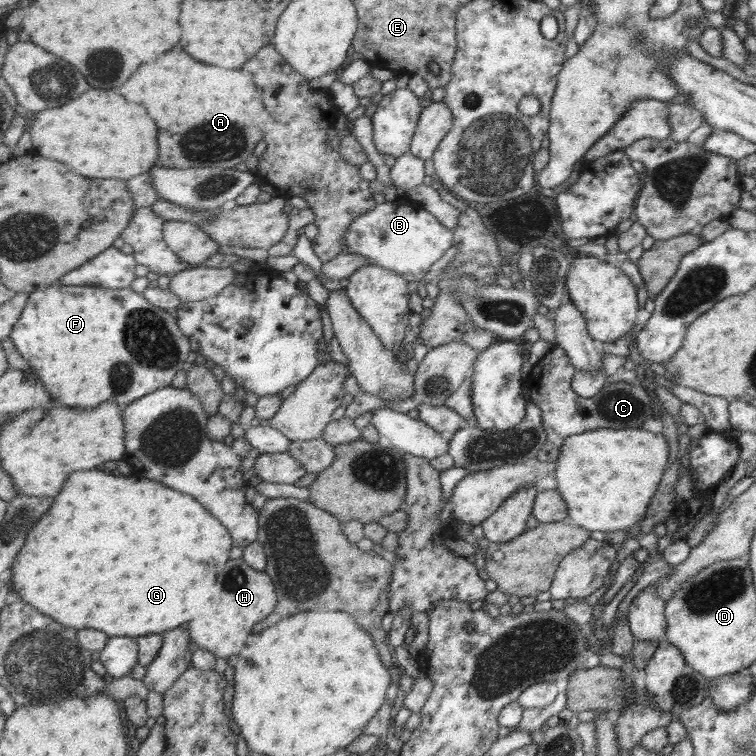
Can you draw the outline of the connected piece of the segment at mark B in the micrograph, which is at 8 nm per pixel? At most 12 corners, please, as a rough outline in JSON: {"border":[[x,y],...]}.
{"border":[[400,194],[358,215],[342,254],[419,281],[453,230]]}

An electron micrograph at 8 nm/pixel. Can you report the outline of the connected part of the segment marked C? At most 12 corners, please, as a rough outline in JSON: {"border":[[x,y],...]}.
{"border":[[555,344],[524,378],[547,435],[535,456],[556,464],[568,436],[642,429],[660,402],[637,382],[583,398]]}

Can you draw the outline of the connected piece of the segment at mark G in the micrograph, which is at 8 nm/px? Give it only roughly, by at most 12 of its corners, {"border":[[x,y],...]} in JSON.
{"border":[[68,476],[22,601],[108,637],[210,616],[228,529],[192,496]]}

